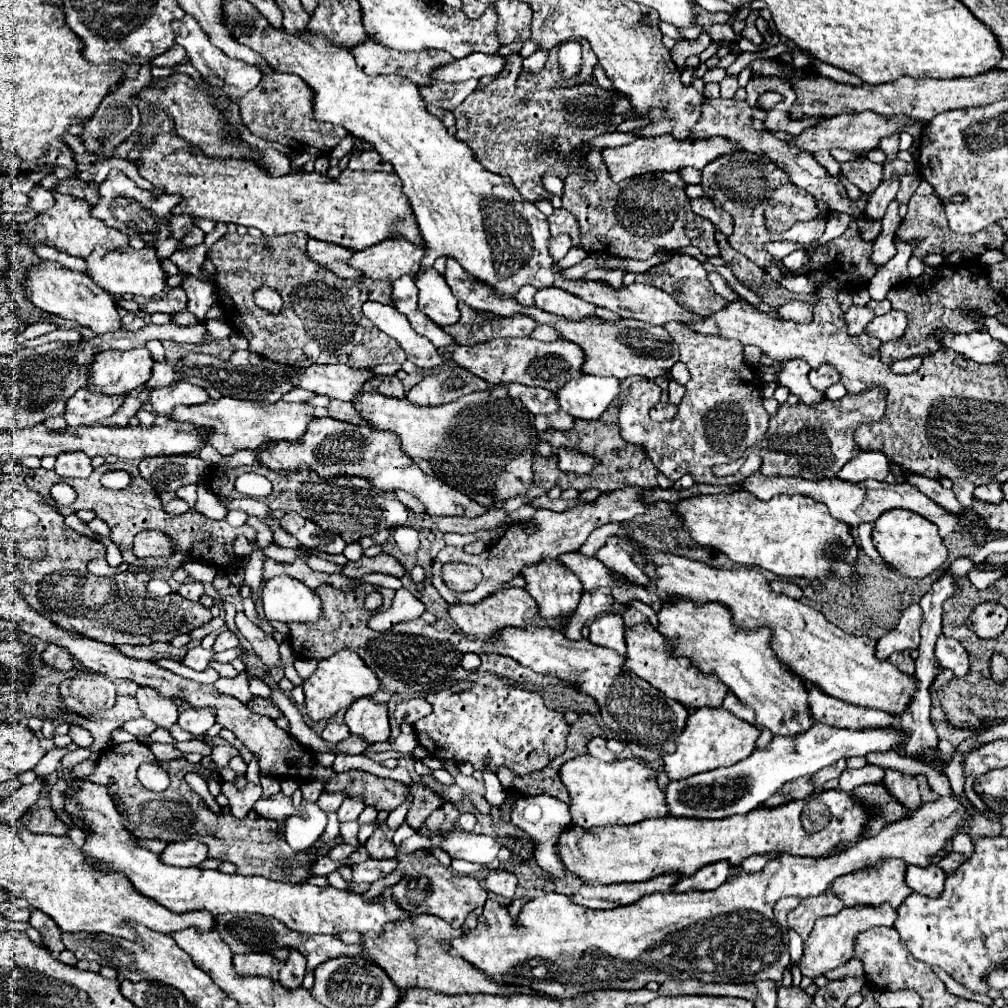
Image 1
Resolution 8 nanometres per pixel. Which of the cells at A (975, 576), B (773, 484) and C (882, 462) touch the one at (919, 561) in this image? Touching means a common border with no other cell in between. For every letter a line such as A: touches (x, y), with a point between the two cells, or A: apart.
A: apart
B: touches (915, 513)
C: apart

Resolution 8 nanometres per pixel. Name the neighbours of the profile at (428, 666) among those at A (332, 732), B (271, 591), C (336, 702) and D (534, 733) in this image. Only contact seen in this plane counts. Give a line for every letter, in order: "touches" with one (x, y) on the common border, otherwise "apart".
A: apart
B: touches (315, 620)
C: touches (361, 659)
D: touches (458, 681)

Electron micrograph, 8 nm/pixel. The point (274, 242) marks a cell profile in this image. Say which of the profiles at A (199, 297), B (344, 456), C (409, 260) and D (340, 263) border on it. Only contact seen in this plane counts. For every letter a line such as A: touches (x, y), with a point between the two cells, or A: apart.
A: touches (216, 292)
B: apart
C: touches (376, 279)
D: touches (325, 266)

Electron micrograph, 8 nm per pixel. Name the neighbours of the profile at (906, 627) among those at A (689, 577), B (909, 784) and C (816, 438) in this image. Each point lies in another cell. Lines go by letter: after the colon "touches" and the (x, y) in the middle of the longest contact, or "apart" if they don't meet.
A: touches (875, 652)
B: apart
C: apart

